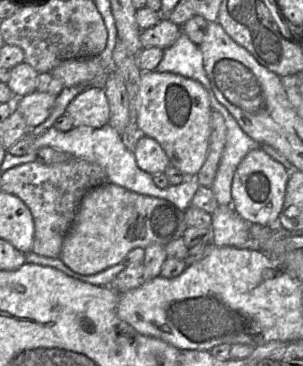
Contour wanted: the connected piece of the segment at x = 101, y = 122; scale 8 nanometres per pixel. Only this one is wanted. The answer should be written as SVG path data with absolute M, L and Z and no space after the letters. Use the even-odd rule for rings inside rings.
M85 87L67 106L65 114L77 127L101 128L109 123L109 105L104 90Z

